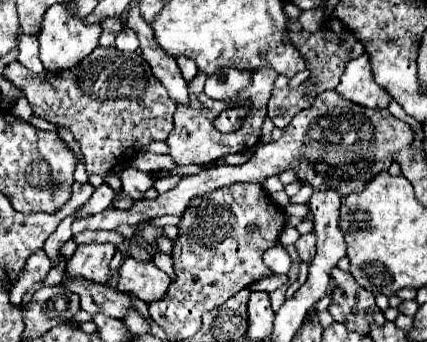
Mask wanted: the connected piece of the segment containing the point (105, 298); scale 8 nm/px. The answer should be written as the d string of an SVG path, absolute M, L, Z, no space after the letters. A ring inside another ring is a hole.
M63 272L63 282L67 282L71 292L81 296L81 308L89 314L103 312L113 318L123 318L131 308L131 300L125 298L125 294L113 290L111 286L89 282L85 278L73 280L67 272Z

